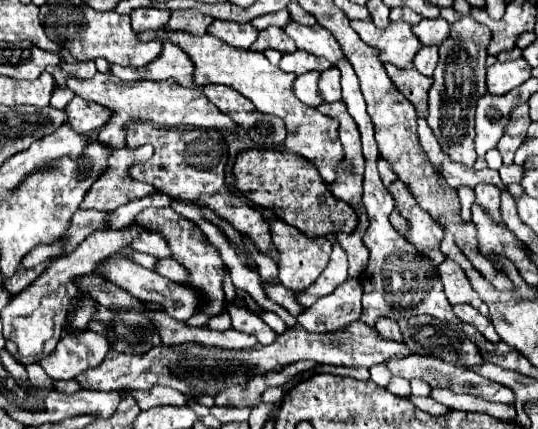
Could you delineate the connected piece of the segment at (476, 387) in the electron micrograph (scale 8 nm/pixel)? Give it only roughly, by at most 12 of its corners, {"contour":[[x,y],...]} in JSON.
{"contour":[[438,358],[388,360],[392,376],[516,404],[510,388]]}

